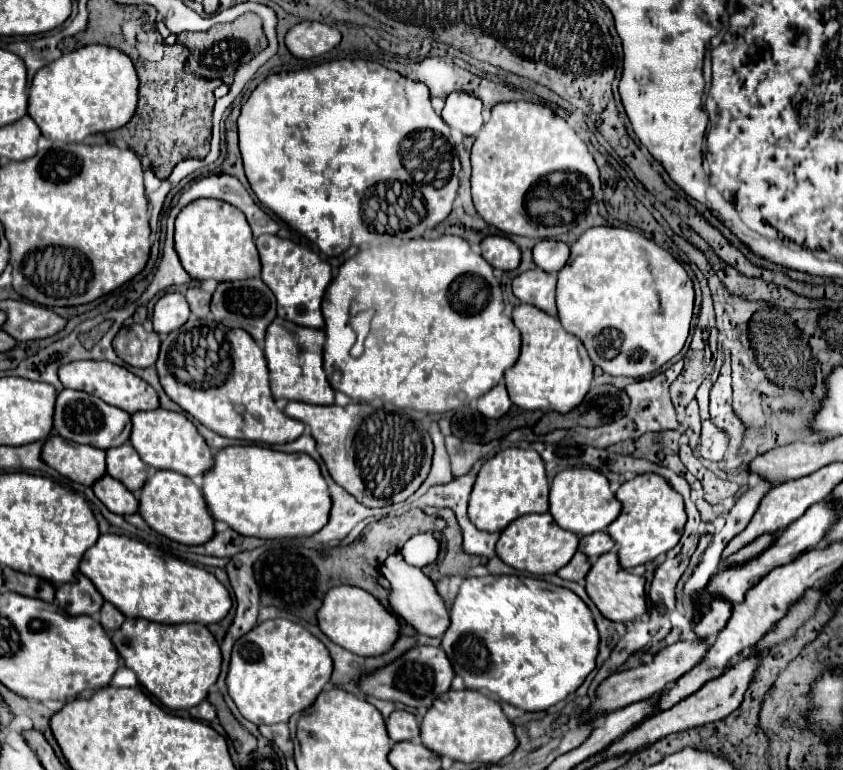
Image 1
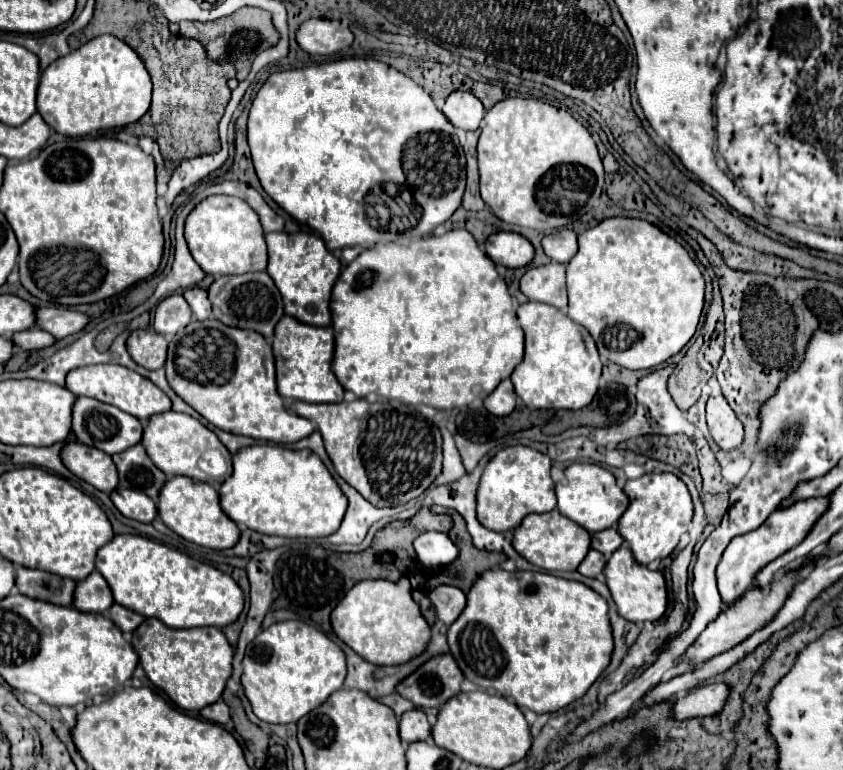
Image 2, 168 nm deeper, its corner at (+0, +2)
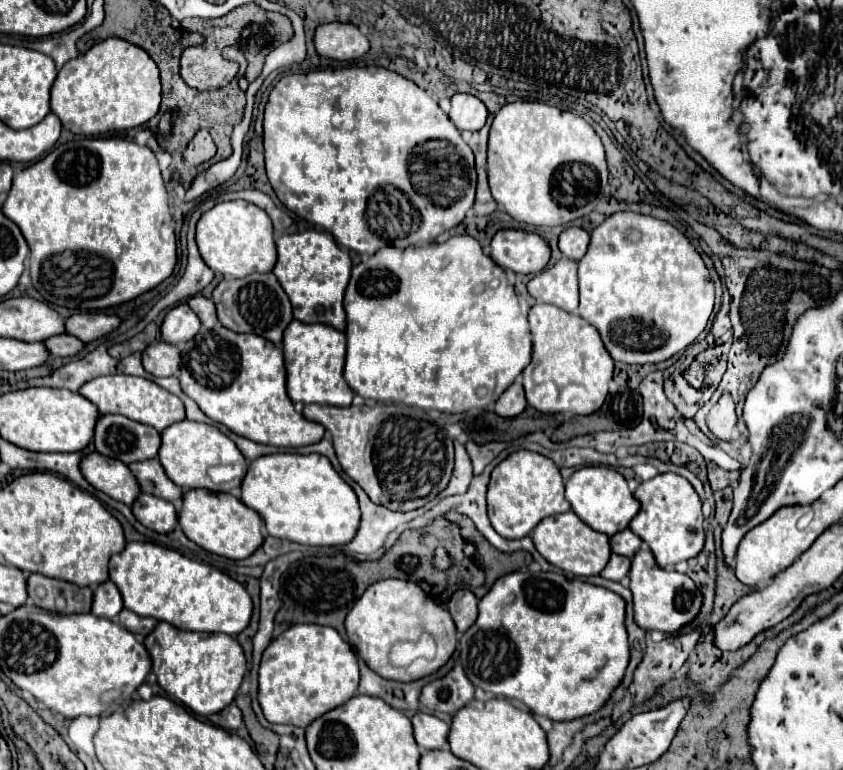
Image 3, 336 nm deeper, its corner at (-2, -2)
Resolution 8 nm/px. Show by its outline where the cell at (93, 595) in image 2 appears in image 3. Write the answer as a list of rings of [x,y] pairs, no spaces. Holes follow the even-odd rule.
[[[110,580],[102,582],[94,592],[92,614],[102,616],[102,618],[114,618],[120,610],[122,610],[122,596],[118,588]]]

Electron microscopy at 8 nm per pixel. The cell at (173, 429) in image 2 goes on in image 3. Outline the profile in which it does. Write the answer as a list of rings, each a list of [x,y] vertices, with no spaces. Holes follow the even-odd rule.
[[[180,420],[168,426],[164,432],[160,432],[160,438],[162,444],[158,450],[158,460],[166,474],[172,478],[172,482],[176,482],[182,488],[208,488],[222,492],[222,488],[208,478],[206,470],[214,464],[244,464],[244,456],[240,454],[236,444],[228,436],[224,436],[216,426]]]

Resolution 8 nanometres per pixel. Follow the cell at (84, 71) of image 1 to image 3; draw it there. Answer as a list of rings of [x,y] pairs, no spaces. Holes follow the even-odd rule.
[[[108,38],[92,46],[86,54],[68,60],[50,90],[50,110],[60,118],[62,128],[78,136],[98,136],[136,128],[148,122],[158,108],[158,66],[142,48],[120,38]]]

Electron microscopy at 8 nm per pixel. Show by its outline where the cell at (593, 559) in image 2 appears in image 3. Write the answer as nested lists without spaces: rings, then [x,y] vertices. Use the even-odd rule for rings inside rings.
[[[610,554],[610,560],[604,566],[604,570],[600,572],[600,576],[608,578],[608,580],[614,580],[614,582],[620,582],[628,574],[628,570],[630,570],[630,558]]]

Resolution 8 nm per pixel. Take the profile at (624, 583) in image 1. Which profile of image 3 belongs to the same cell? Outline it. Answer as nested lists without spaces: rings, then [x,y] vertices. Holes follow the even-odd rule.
[[[640,548],[630,564],[630,592],[632,592],[632,610],[634,620],[644,630],[660,630],[672,634],[684,624],[692,622],[702,606],[702,594],[696,590],[696,584],[680,572],[664,570],[654,562],[654,556],[648,548]]]

